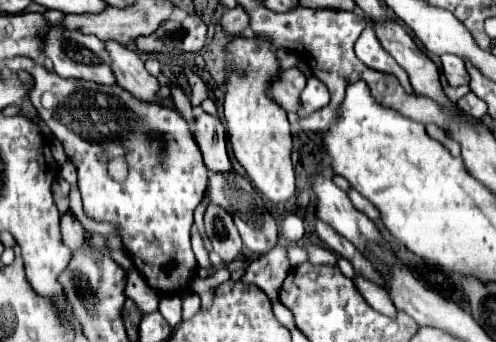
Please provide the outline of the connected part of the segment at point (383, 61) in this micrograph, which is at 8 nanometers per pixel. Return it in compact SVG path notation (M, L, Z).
M367 21L367 27L363 29L363 33L359 35L357 43L355 43L355 55L371 69L381 71L381 73L391 73L399 79L399 83L405 87L407 93L411 93L411 85L407 79L407 73L395 63L395 59L381 47L381 43L377 41L375 29L373 25Z

